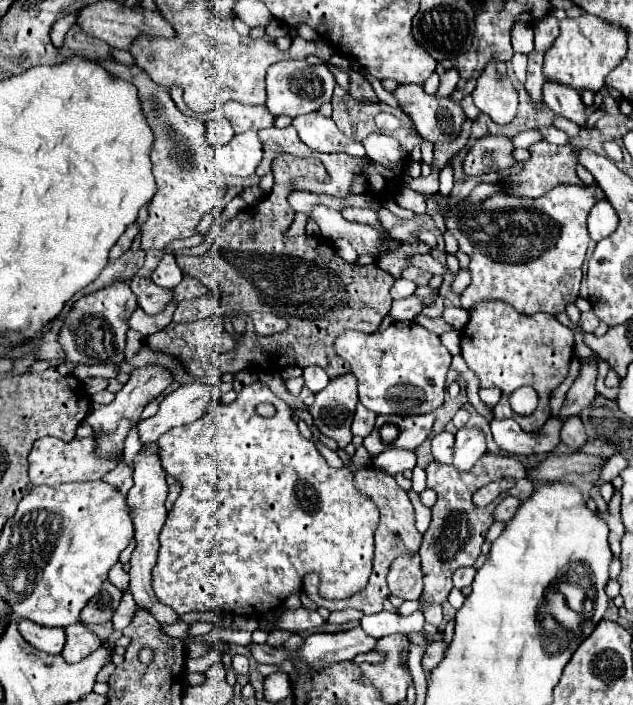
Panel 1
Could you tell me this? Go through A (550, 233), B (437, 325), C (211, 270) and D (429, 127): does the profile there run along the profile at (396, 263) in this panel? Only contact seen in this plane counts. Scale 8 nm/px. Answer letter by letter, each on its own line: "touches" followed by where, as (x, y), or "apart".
A: apart
B: apart
C: touches (385, 271)
D: apart

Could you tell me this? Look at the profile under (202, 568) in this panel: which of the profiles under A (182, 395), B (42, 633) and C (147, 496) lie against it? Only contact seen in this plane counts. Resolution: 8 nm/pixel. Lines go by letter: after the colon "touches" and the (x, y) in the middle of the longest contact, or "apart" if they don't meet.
A: touches (187, 423)
B: apart
C: touches (153, 567)

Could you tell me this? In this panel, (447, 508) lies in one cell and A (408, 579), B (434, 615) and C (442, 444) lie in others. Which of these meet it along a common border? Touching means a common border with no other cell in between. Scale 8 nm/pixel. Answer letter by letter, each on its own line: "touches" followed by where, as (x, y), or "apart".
A: touches (422, 575)
B: touches (432, 603)
C: touches (441, 462)

